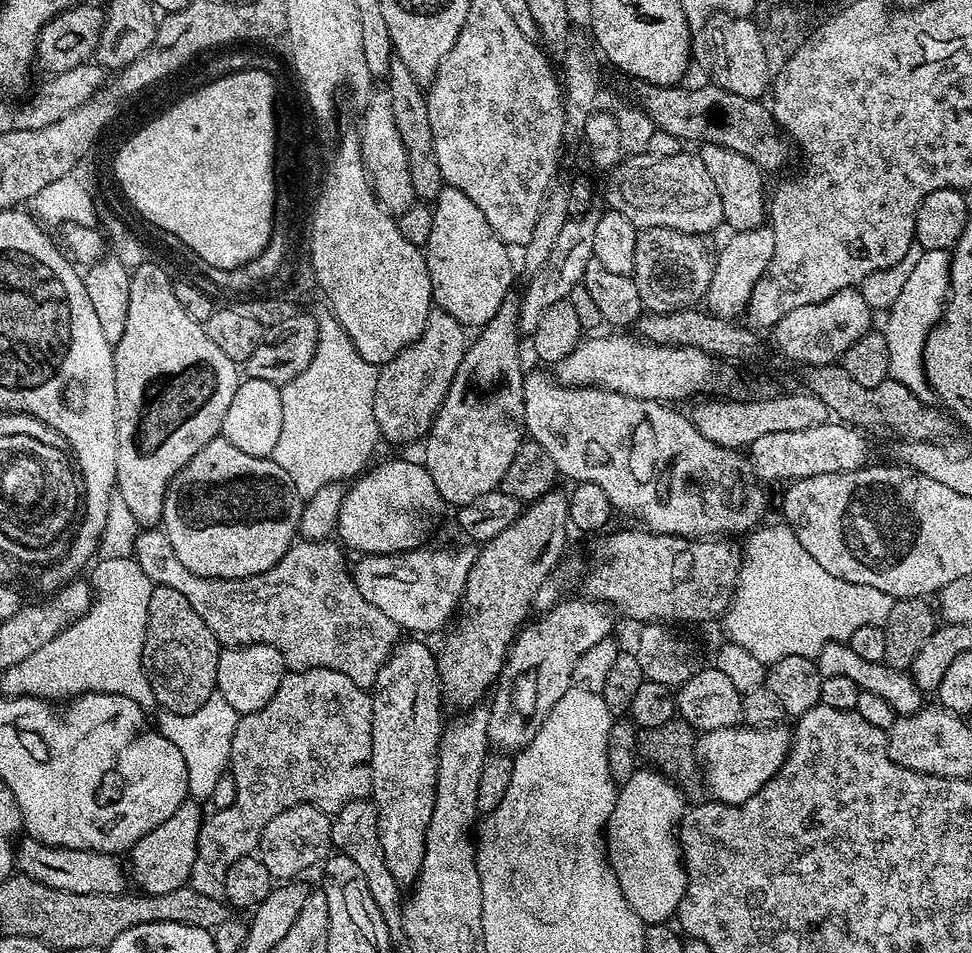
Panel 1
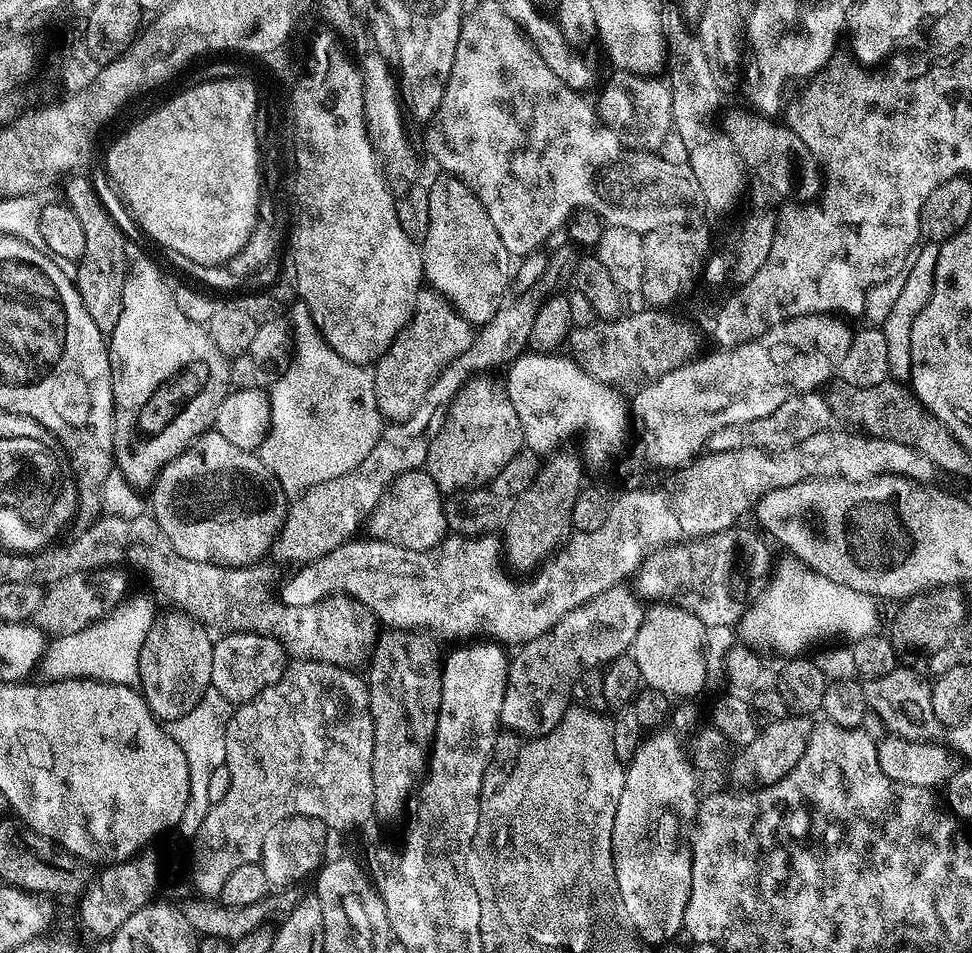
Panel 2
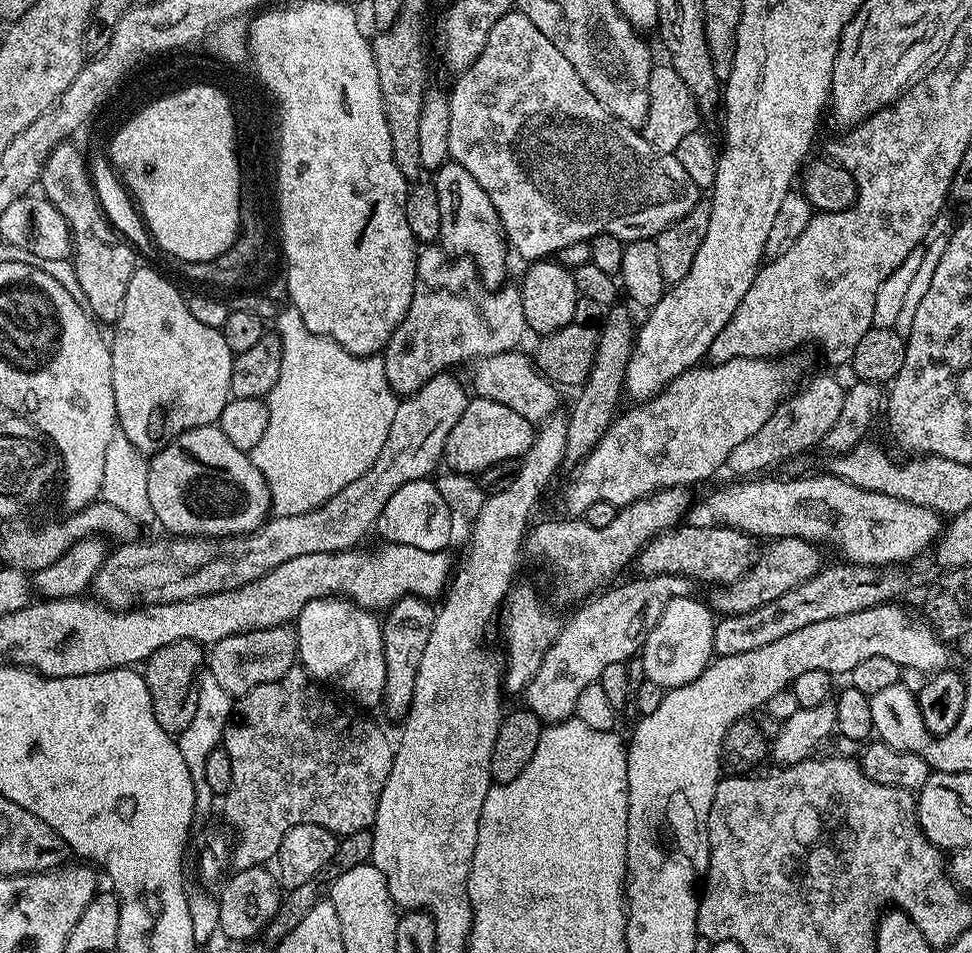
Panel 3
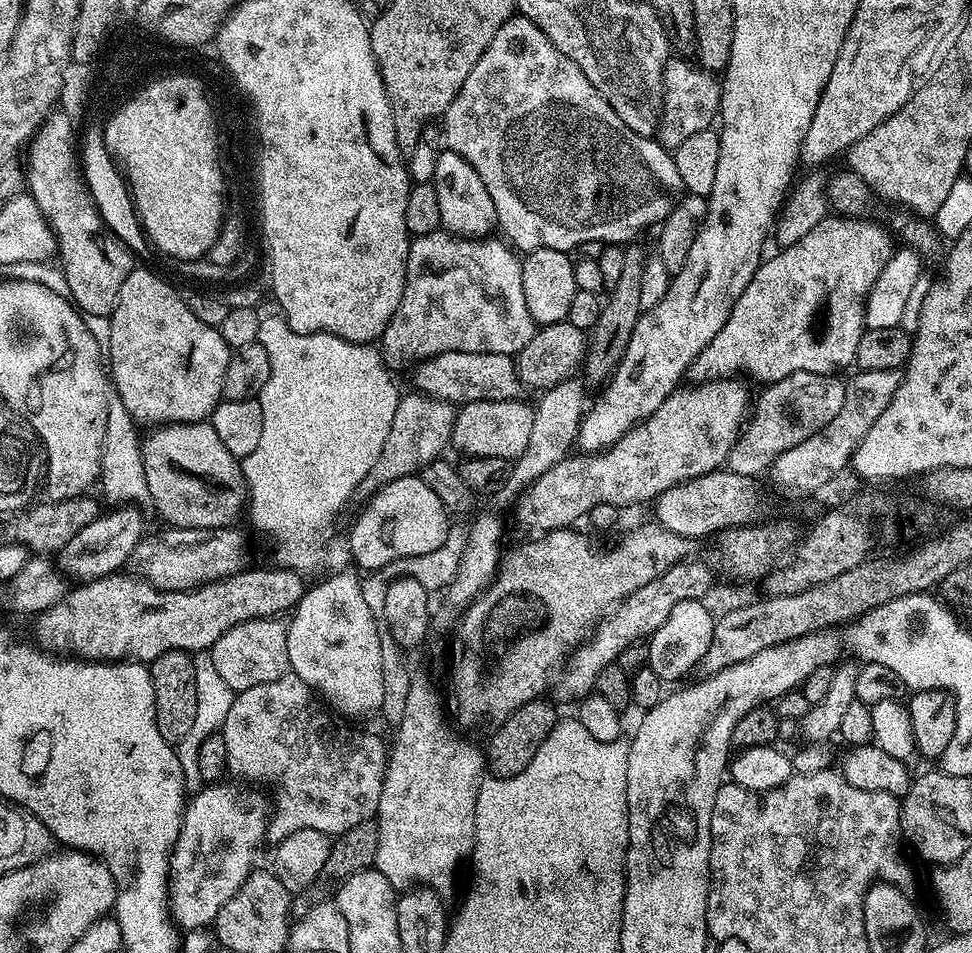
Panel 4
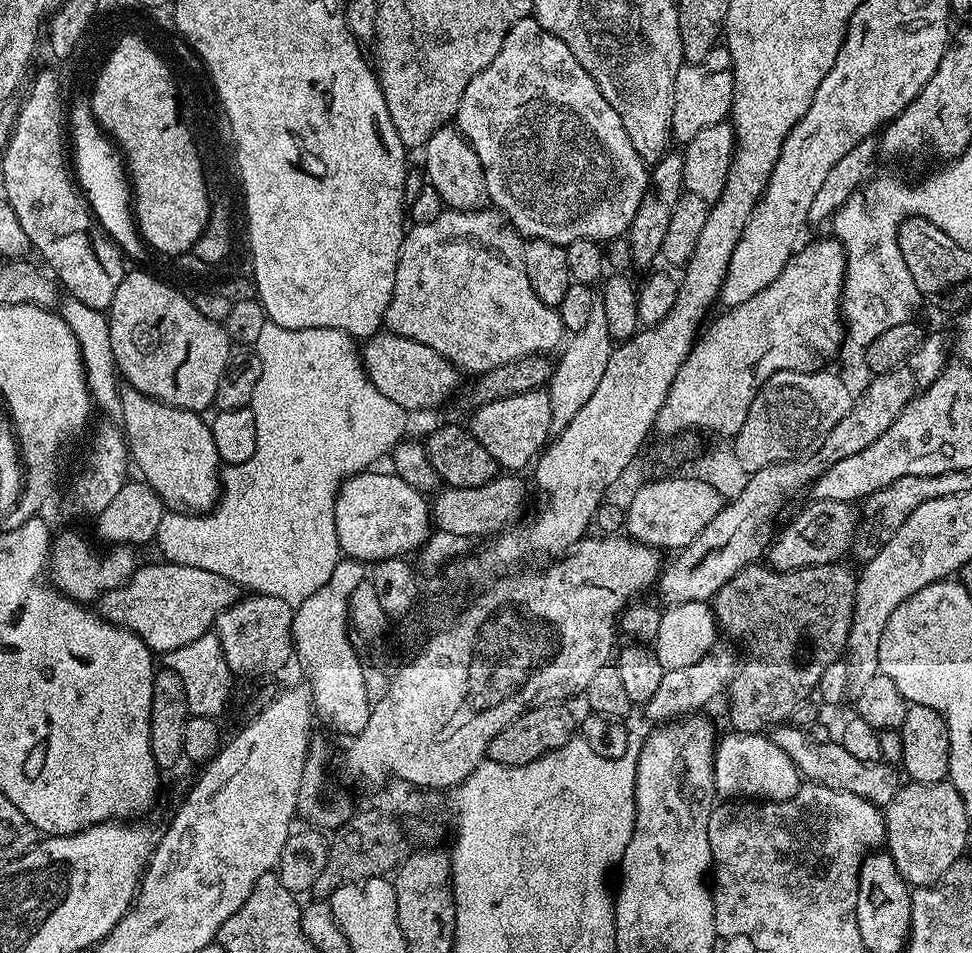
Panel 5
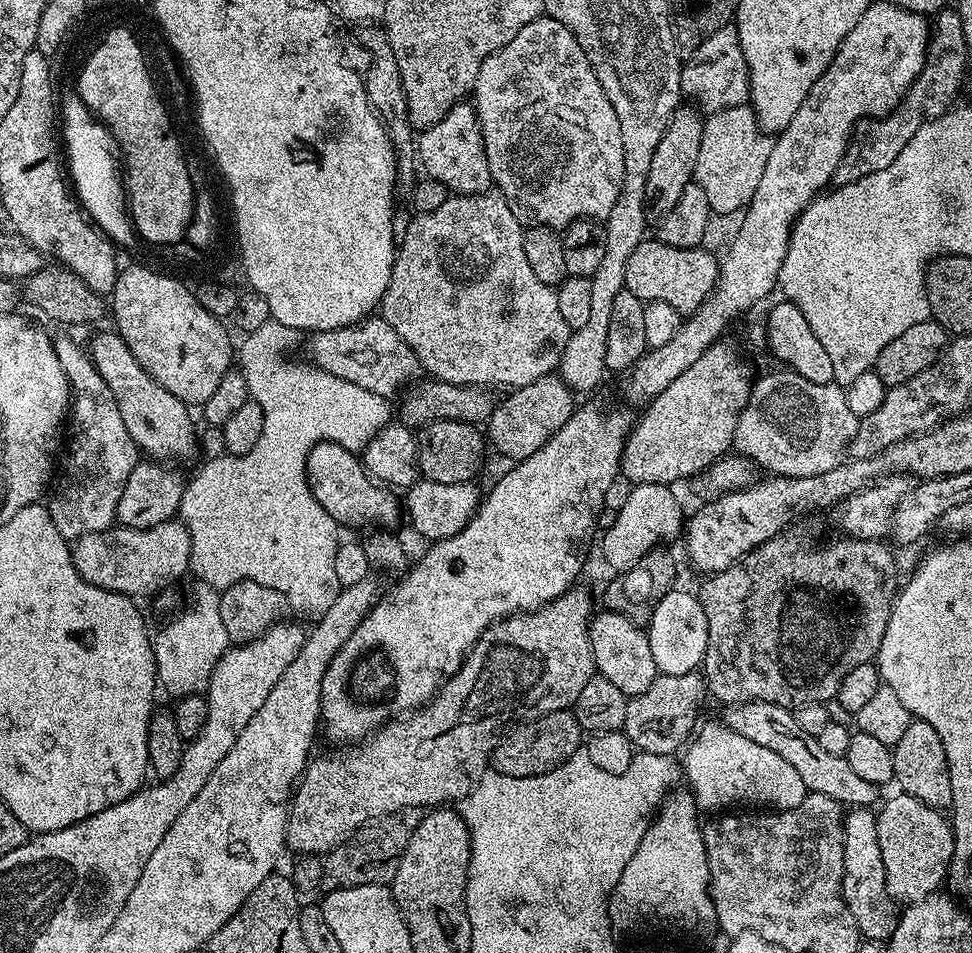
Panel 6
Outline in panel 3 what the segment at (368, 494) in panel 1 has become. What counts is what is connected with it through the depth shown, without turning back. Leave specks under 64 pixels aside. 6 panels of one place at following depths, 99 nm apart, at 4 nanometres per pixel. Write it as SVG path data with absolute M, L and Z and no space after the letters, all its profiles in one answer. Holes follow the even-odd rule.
M431 479L406 482L385 504L378 517L375 531L380 531L380 540L389 544L414 546L418 550L445 551L452 540L452 511L446 506L442 494L438 494Z

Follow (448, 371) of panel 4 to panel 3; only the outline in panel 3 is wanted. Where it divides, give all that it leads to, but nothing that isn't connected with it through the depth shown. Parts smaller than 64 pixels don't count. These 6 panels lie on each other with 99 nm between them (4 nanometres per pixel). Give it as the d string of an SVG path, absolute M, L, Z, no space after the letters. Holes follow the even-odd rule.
M523 351L499 352L493 356L483 357L480 364L472 372L470 388L477 397L494 402L502 402L502 406L510 406L522 418L529 420L533 426L539 426L549 416L557 415L560 396L557 385L540 373L531 355L523 356Z

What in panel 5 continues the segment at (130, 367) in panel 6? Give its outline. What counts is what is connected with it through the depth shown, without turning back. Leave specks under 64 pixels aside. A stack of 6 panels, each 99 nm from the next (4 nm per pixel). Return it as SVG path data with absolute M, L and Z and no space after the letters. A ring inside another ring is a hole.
M127 386L120 389L122 414L122 431L128 441L128 455L131 463L142 477L145 484L158 493L169 509L203 514L212 511L220 499L222 491L222 461L218 454L218 446L214 446L212 425L201 413L175 408L163 404L161 400L142 394L137 388Z

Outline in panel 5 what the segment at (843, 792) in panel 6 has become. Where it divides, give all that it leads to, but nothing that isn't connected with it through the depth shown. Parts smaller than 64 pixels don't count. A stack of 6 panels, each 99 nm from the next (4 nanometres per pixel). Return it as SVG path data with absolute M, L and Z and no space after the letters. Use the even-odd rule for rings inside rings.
M785 722L773 727L770 738L790 762L800 772L805 781L822 786L830 786L834 790L846 790L846 794L858 794L858 798L866 798L866 802L877 806L887 806L898 794L902 786L902 776L893 765L880 760L862 762L862 758L854 758L850 750L846 750L839 742L818 742L811 739L803 728L797 728ZM897 772L897 773L896 773Z

